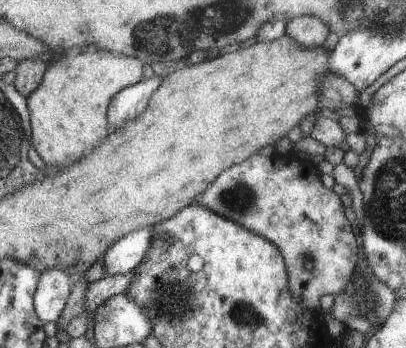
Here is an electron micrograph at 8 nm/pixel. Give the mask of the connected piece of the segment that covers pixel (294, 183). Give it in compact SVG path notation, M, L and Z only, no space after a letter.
M253 154L241 164L223 170L195 198L203 208L272 242L284 258L287 290L307 310L315 312L321 311L321 296L337 296L347 286L360 257L357 238L343 214L339 190L325 188L321 178L311 162L291 158L281 167L281 164L275 165L273 158Z

